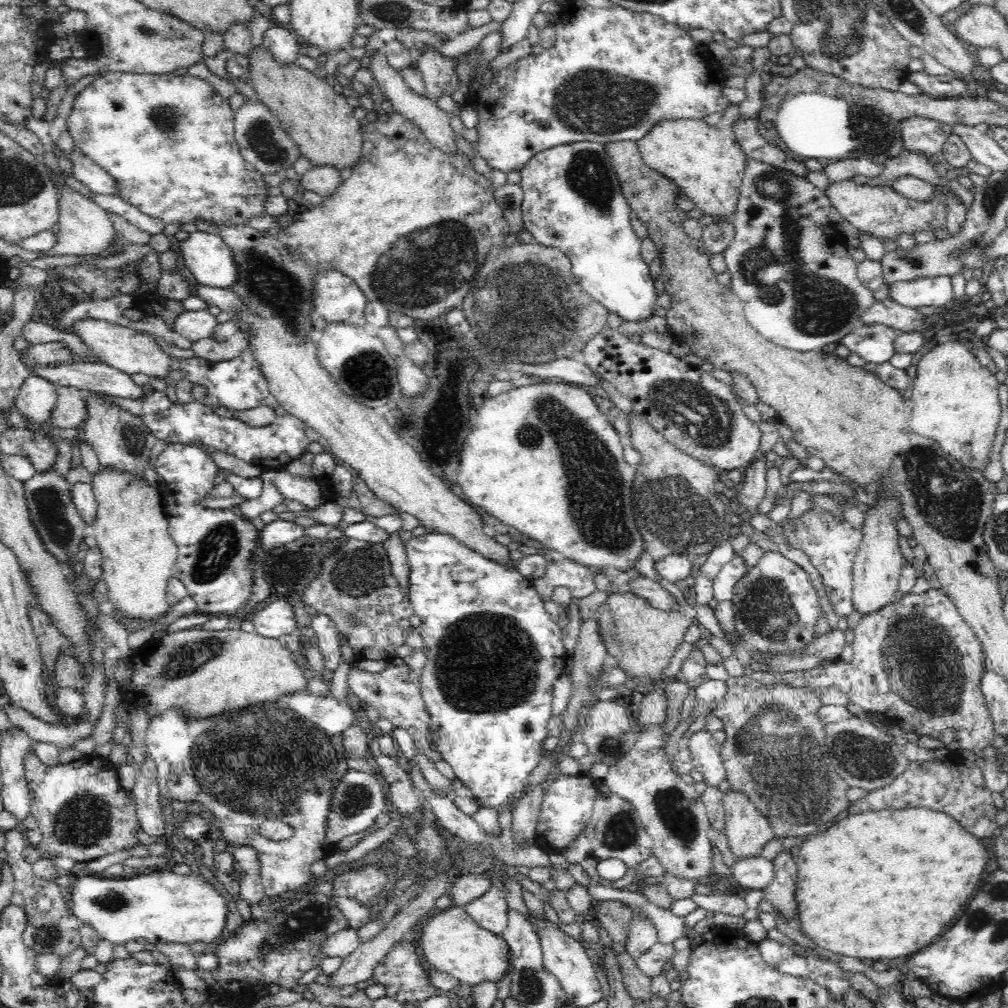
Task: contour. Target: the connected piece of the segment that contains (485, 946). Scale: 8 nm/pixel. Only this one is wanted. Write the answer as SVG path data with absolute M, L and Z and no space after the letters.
M452 904L448 909L432 916L421 927L418 944L428 964L435 970L450 974L459 982L472 987L486 980L498 984L502 976L509 974L510 949L502 934L494 934L478 926L478 923L466 913L464 907L456 907Z

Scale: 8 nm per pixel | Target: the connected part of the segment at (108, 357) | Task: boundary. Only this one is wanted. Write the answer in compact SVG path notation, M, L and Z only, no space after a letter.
M76 320L72 326L72 333L80 337L92 353L107 366L120 372L133 375L144 374L148 377L165 379L170 377L170 370L180 368L180 361L171 358L160 348L152 335L146 335L120 324L106 322L106 320Z

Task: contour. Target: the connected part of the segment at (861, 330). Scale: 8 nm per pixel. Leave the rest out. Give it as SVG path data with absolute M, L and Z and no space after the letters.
M884 324L858 325L850 334L839 340L851 353L862 357L866 363L880 365L890 361L897 354L894 338L899 333L895 328Z

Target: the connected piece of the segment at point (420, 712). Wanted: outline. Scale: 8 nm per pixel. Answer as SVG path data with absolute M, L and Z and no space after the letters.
M352 663L350 672L348 672L348 690L353 696L359 697L365 704L370 704L370 706L376 708L380 716L390 720L394 727L405 728L408 733L410 733L415 746L419 748L420 752L423 752L431 762L442 762L442 755L437 751L437 748L432 749L428 742L428 734L430 734L429 728L431 728L431 716L426 712L426 705L421 695L420 677L420 670L413 670L406 664L400 666L390 664L383 671L370 673L358 669L358 667L354 667L354 663Z

